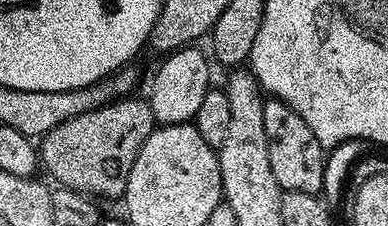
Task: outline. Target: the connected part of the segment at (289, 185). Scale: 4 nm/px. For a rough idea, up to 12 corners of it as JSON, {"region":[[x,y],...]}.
{"region":[[263,105],[281,190],[321,195],[327,151],[291,105]]}

